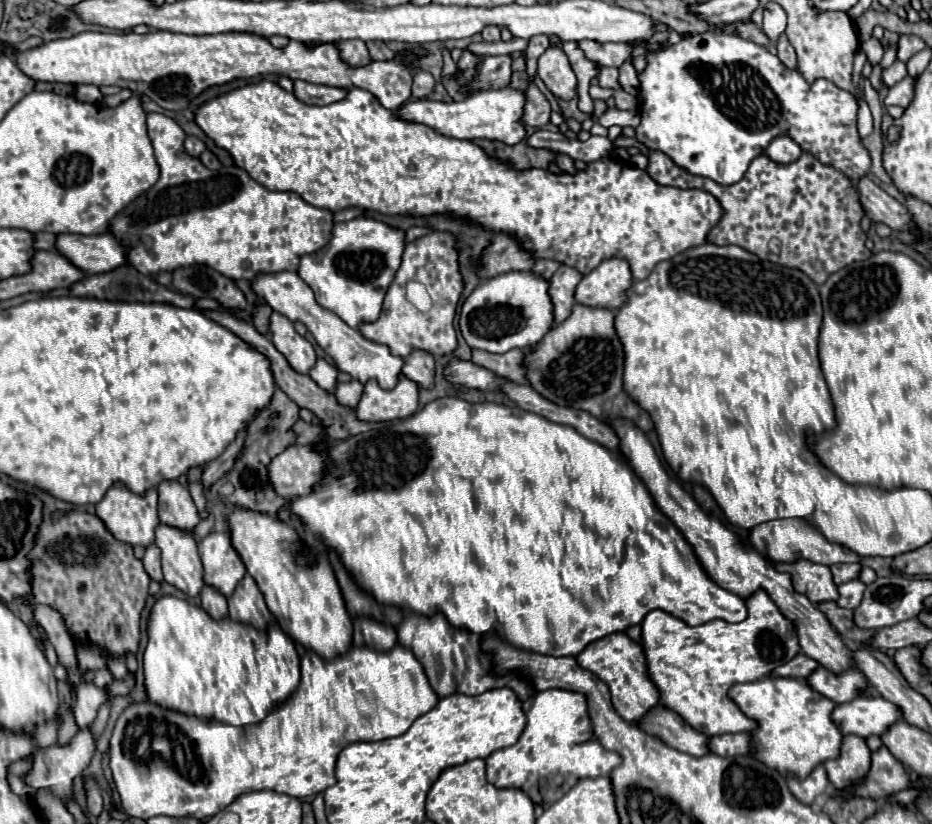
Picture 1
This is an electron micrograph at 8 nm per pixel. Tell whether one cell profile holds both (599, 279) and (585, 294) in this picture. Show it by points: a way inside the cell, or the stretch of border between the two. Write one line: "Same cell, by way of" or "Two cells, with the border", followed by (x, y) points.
Same cell, by way of (594, 289)

